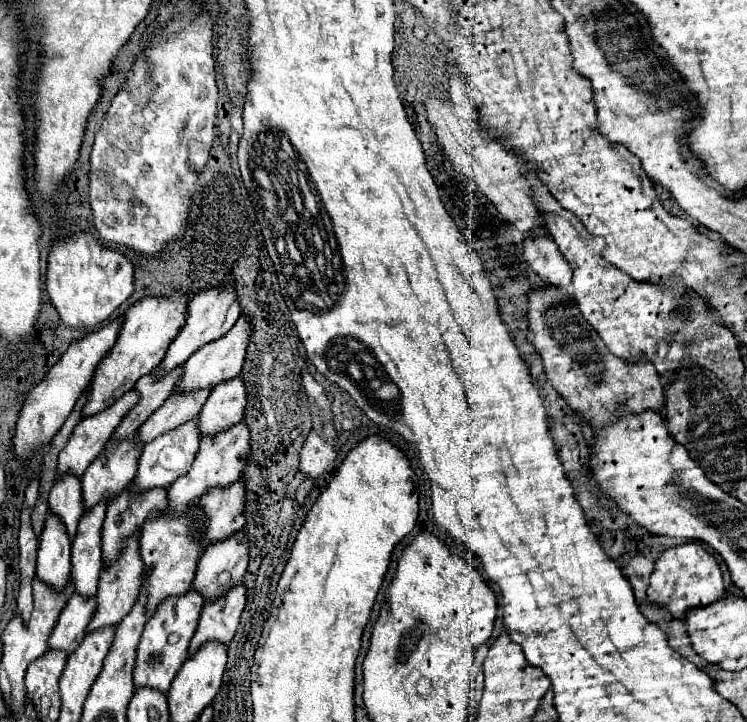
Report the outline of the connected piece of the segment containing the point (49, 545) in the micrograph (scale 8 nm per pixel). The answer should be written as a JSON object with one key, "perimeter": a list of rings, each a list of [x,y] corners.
{"perimeter":[[[52,513],[46,517],[46,527],[40,537],[40,549],[38,549],[38,565],[36,565],[36,577],[42,579],[44,585],[62,591],[66,589],[70,581],[70,539],[66,535],[64,525],[54,517]]]}

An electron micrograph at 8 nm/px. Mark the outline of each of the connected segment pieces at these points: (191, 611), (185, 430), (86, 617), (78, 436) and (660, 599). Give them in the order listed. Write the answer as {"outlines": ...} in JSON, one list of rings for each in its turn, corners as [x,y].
{"outlines":[[[[188,591],[182,597],[170,597],[160,607],[158,613],[146,623],[140,645],[138,645],[138,657],[134,667],[134,687],[148,687],[156,689],[160,693],[168,693],[172,679],[188,659],[188,643],[194,635],[200,611],[202,611],[202,597],[198,593]]],[[[196,419],[184,423],[184,425],[176,427],[174,431],[168,431],[162,437],[144,445],[142,455],[138,459],[136,477],[132,479],[132,483],[128,487],[130,493],[136,495],[136,493],[146,493],[146,491],[156,489],[156,487],[170,487],[180,475],[184,475],[190,469],[190,465],[198,453],[198,445],[200,445],[200,439],[198,439],[200,433],[196,431],[194,423],[196,423]]],[[[72,595],[56,621],[52,635],[48,637],[48,649],[58,649],[64,651],[66,655],[72,655],[86,635],[86,627],[90,623],[94,607],[96,607],[94,597],[84,599]]],[[[130,391],[130,393],[122,395],[114,405],[110,405],[108,409],[104,409],[102,413],[92,415],[92,417],[86,417],[84,421],[80,421],[76,425],[76,429],[72,431],[68,445],[60,451],[60,457],[58,457],[58,477],[64,477],[64,475],[82,477],[82,473],[86,471],[86,467],[100,455],[100,451],[104,449],[104,445],[108,443],[108,437],[110,437],[110,433],[114,433],[118,421],[122,421],[122,417],[126,415],[126,411],[130,411],[130,407],[136,401],[138,401],[138,395]]],[[[682,543],[664,549],[654,565],[648,585],[648,599],[652,603],[666,605],[666,609],[678,619],[684,619],[686,609],[718,601],[724,593],[726,589],[724,589],[720,565],[714,559],[714,555],[710,555],[700,543]]]]}

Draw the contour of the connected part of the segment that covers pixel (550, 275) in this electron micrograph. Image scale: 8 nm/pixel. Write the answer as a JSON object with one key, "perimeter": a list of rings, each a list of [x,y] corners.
{"perimeter":[[[534,233],[534,237],[524,235],[522,241],[524,259],[528,265],[548,283],[552,285],[568,285],[572,279],[572,269],[568,261],[562,257],[562,253],[556,249],[554,241],[548,237],[548,233]]]}

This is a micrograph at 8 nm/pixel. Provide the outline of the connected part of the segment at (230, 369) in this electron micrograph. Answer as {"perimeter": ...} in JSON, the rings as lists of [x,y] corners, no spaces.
{"perimeter":[[[240,317],[236,321],[236,325],[224,337],[198,349],[198,353],[194,353],[194,357],[190,357],[190,361],[186,361],[186,365],[182,365],[182,377],[174,385],[174,391],[176,393],[194,393],[200,389],[214,389],[216,385],[238,377],[242,363],[244,363],[244,355],[246,355],[246,345],[248,345],[248,339],[252,333],[252,329],[248,329],[248,327],[250,327],[248,319]]]}

